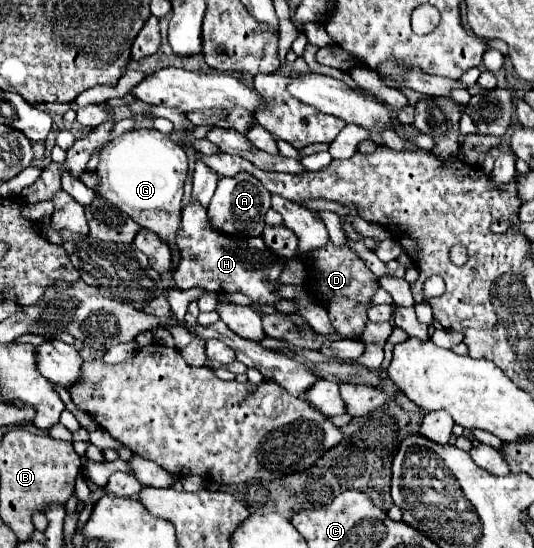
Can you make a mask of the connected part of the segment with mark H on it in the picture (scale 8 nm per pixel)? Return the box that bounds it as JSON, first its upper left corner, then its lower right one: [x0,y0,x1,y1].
[173,202,283,306]

